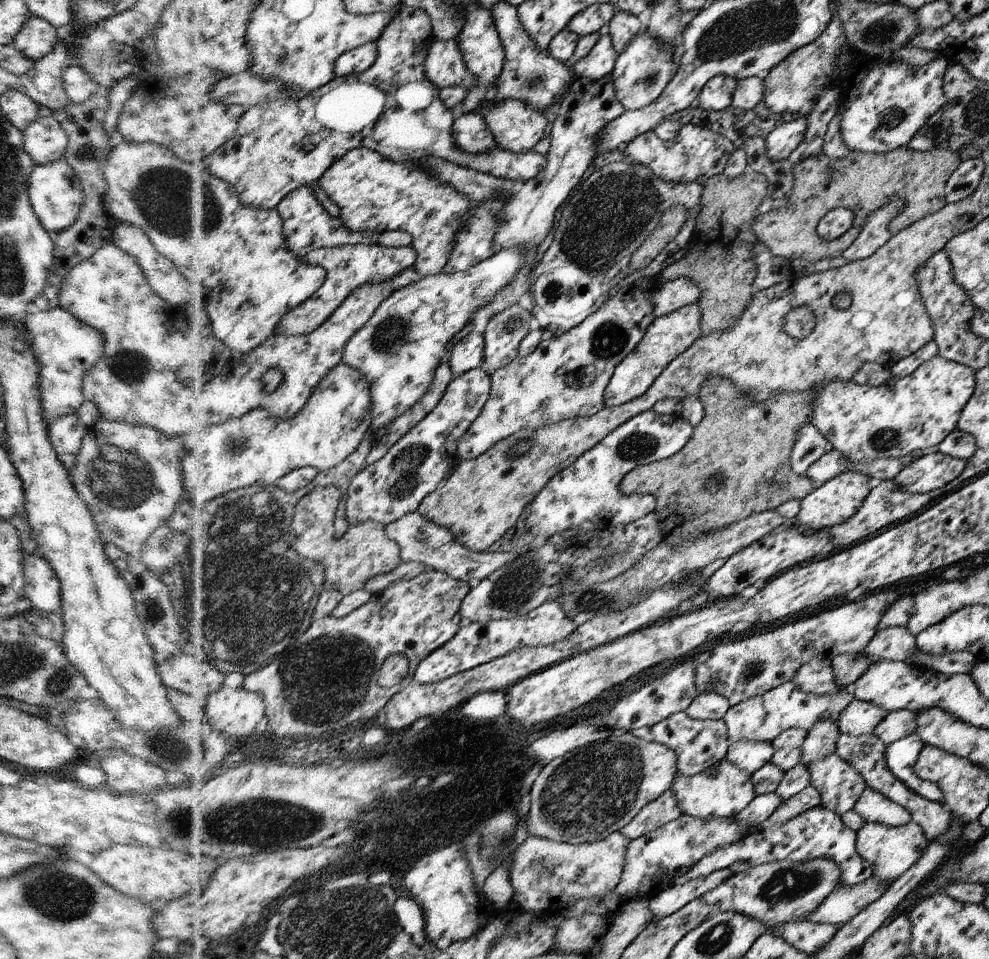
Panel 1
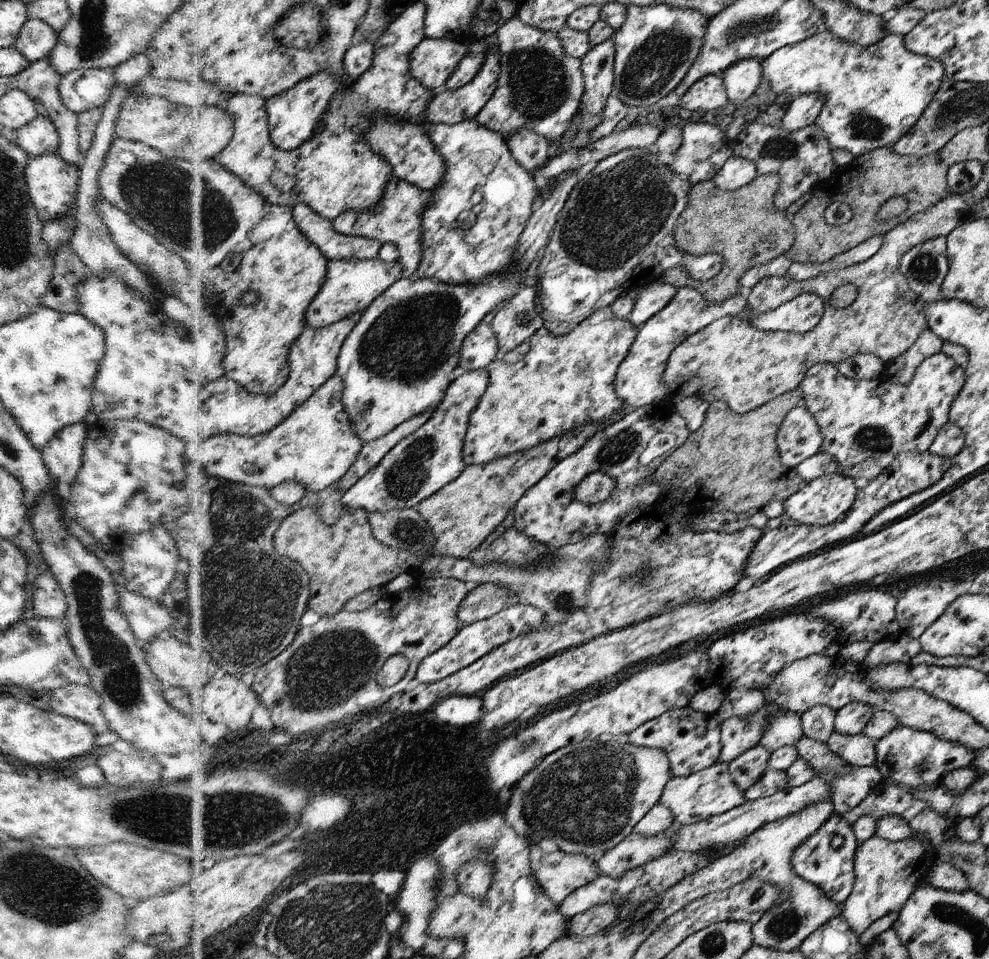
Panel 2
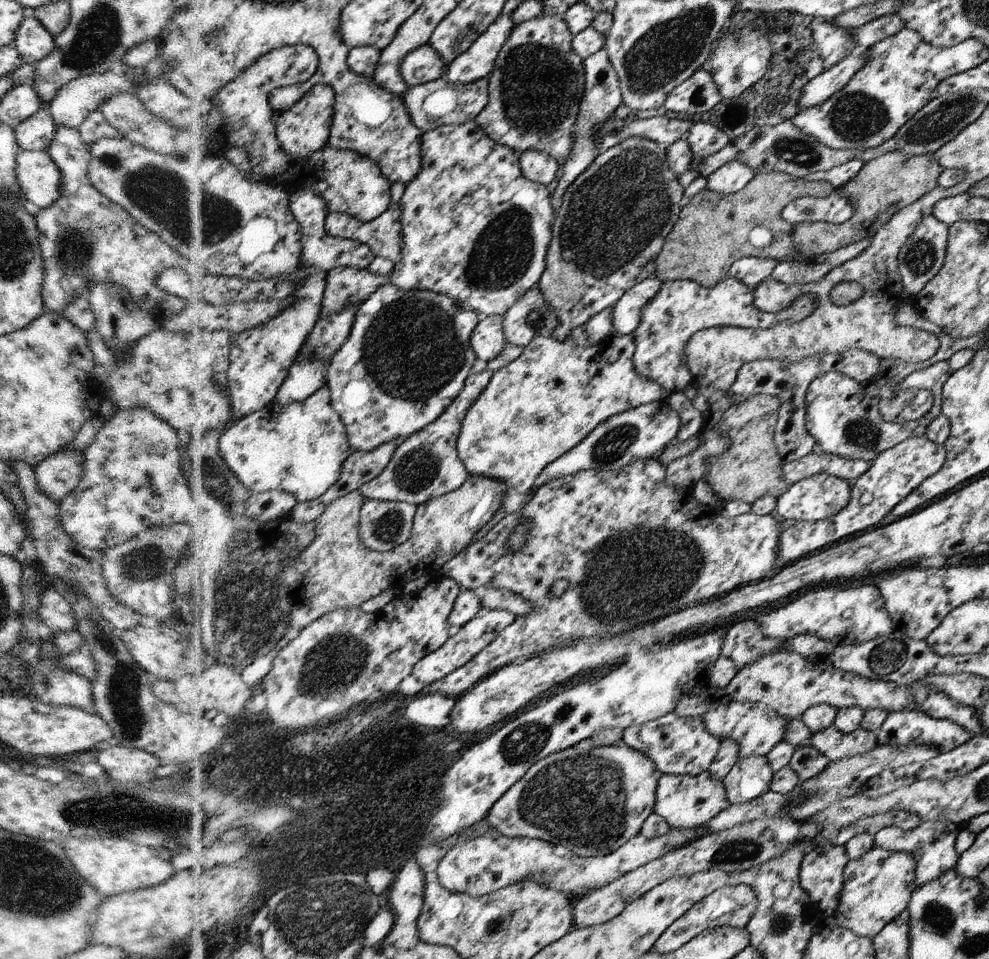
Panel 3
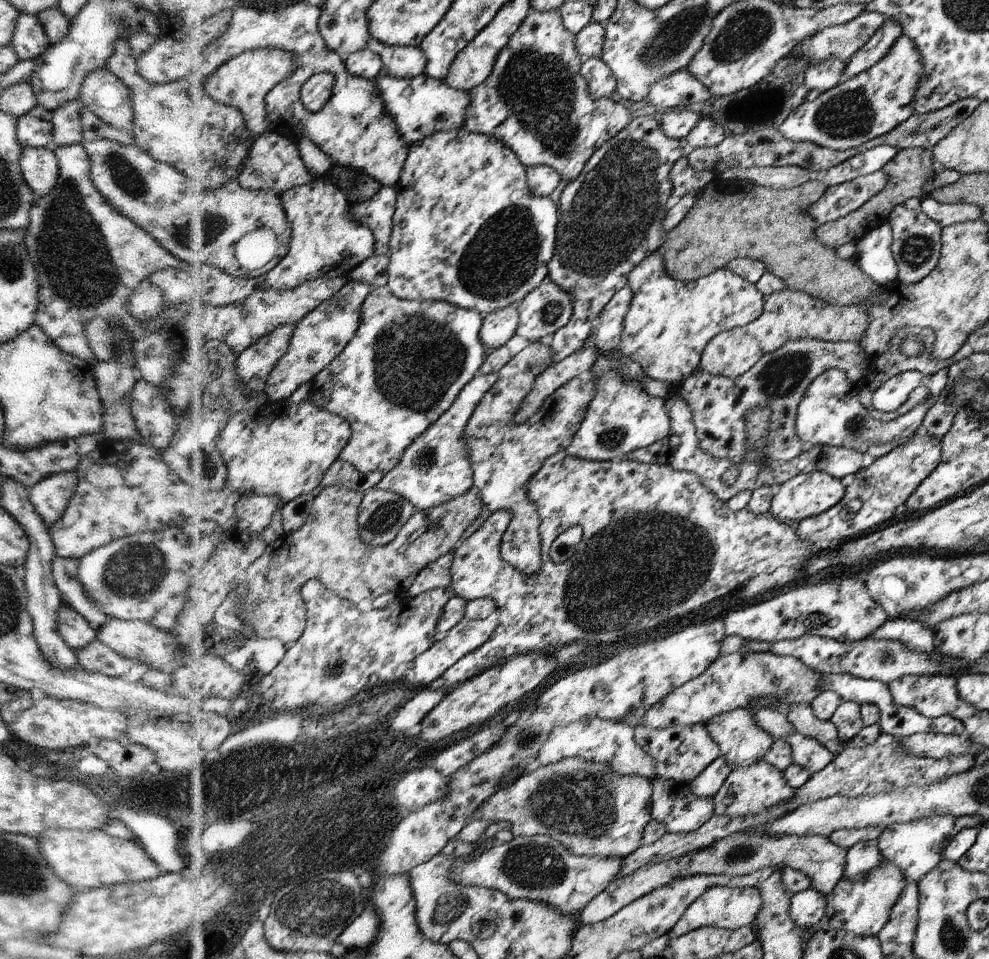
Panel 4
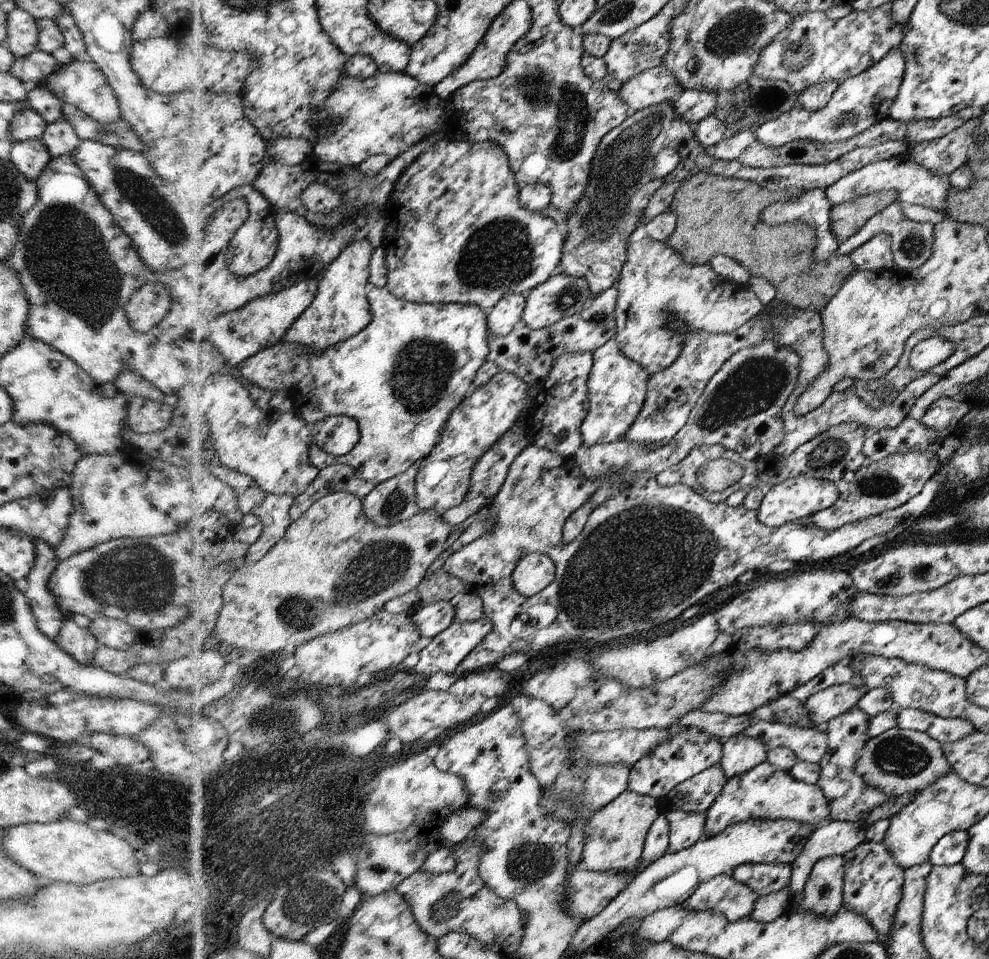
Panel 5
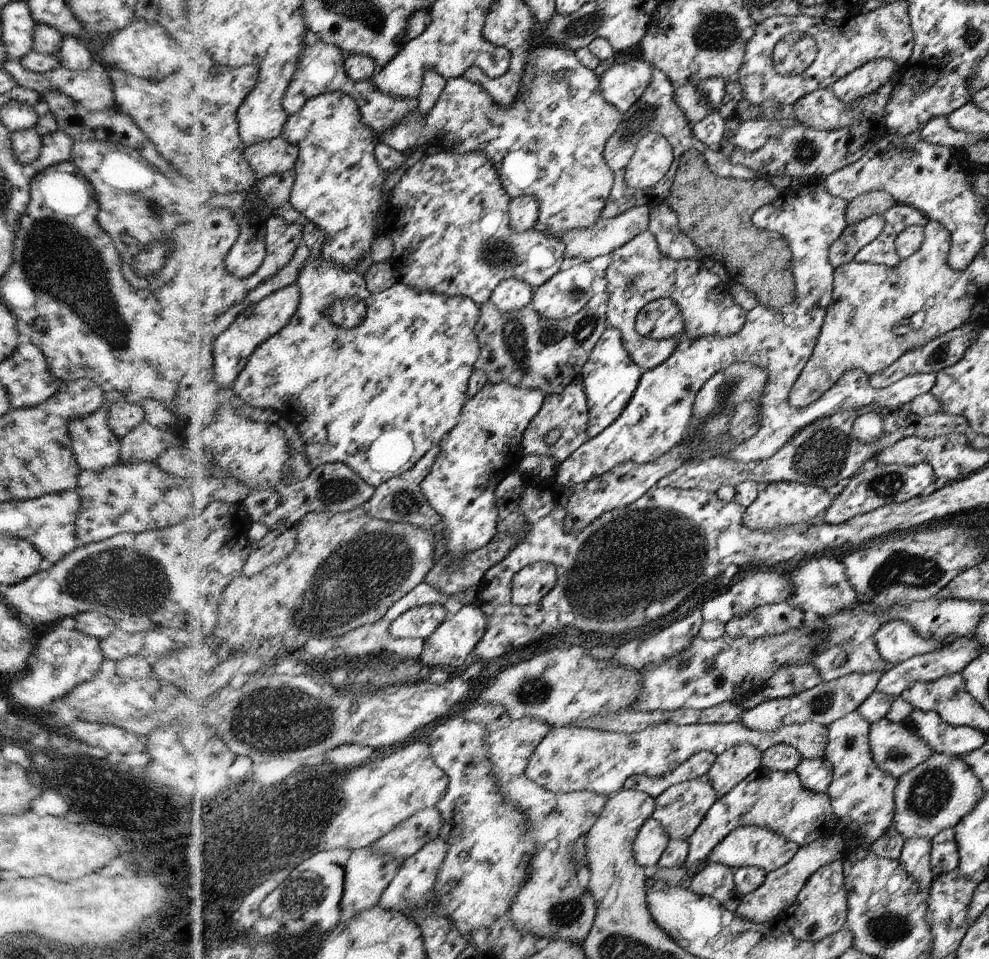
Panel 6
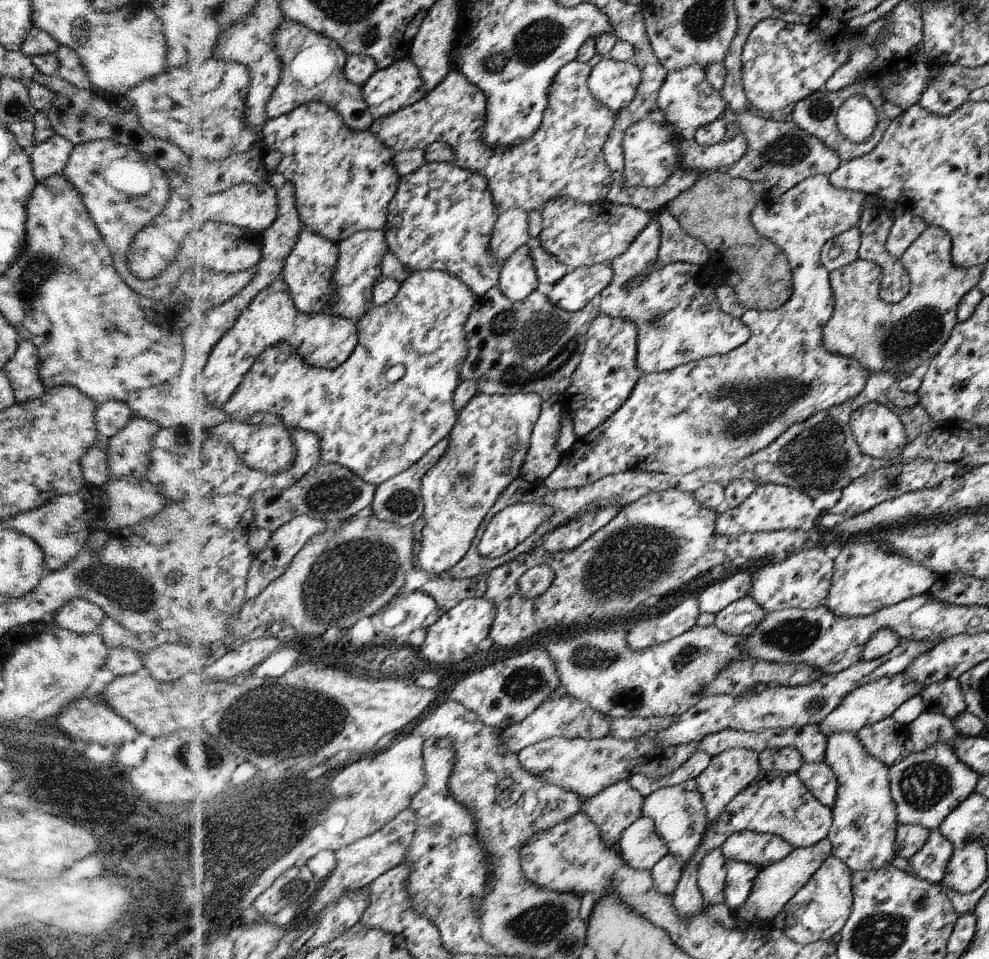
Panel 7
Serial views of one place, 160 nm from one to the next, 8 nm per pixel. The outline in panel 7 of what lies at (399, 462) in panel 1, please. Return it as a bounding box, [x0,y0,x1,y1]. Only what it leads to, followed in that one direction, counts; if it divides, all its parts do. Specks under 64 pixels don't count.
[418,392,543,576]

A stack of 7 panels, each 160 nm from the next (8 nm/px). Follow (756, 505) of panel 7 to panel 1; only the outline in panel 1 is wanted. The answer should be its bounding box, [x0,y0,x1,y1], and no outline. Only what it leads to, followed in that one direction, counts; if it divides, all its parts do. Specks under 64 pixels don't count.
[797,471,872,531]

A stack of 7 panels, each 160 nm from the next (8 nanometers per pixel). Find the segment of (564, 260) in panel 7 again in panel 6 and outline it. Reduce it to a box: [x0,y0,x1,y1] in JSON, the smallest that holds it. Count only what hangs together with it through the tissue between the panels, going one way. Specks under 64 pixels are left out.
[557,204,653,262]

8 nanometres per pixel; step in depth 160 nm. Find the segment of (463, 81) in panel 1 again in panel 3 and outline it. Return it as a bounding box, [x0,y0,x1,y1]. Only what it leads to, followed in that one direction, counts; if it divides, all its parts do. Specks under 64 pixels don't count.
[403,43,446,87]

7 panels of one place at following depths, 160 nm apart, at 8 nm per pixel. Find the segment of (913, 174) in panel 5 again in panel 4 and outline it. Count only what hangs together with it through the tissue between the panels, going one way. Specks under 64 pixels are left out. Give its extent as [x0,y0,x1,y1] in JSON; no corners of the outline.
[805,169,887,225]

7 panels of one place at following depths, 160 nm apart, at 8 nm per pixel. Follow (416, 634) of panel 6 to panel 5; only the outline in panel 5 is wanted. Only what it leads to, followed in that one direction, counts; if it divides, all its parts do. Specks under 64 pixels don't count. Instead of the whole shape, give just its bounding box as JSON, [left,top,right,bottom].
[413,601,456,639]

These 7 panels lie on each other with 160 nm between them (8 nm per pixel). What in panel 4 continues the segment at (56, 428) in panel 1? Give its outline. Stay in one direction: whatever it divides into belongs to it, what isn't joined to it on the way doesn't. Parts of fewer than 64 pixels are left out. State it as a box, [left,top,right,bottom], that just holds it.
[29,469,77,528]

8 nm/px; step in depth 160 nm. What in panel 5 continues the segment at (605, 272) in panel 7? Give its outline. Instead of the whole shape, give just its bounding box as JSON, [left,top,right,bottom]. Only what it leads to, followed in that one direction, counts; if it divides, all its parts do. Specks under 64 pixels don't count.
[522,271,591,331]

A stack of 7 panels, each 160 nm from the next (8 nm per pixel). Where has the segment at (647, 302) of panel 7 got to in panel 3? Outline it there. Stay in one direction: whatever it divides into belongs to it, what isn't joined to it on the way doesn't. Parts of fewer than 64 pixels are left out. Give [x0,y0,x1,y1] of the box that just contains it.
[632,276,818,393]

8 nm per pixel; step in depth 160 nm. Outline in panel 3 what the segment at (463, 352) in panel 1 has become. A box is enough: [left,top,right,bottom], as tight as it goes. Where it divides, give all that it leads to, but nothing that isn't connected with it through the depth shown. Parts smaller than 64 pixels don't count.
[471,316,507,373]

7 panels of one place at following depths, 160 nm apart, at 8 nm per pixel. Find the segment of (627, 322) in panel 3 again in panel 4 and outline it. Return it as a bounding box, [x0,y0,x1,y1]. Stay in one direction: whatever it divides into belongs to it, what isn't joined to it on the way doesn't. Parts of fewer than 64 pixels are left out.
[592,287,634,352]

